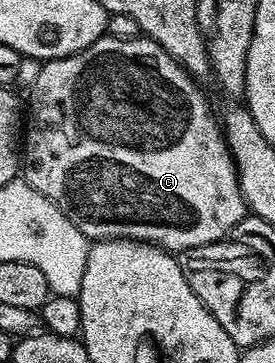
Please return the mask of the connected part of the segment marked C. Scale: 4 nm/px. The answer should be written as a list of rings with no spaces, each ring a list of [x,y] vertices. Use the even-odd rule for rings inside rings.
[[[104,36],[104,37],[101,37],[101,38],[99,38],[99,39],[97,39],[97,40],[96,40],[96,42],[94,42],[94,43],[93,43],[93,44],[89,44],[89,48],[85,48],[85,49],[84,49],[84,50],[82,50],[82,51],[81,51],[81,52],[77,52],[77,53],[76,53],[76,54],[70,54],[70,55],[69,55],[69,56],[65,56],[65,57],[64,57],[64,58],[52,58],[52,59],[50,59],[50,60],[47,60],[47,61],[44,61],[44,62],[43,62],[43,63],[42,63],[42,65],[40,65],[40,67],[39,67],[39,75],[38,75],[38,76],[37,76],[37,80],[36,80],[36,81],[35,81],[35,82],[34,82],[34,84],[33,84],[33,85],[32,85],[32,86],[30,86],[30,88],[29,88],[29,94],[31,94],[31,114],[30,114],[30,110],[29,110],[29,117],[28,117],[28,118],[27,118],[27,119],[26,119],[26,122],[25,122],[25,133],[24,133],[24,134],[23,134],[23,135],[22,135],[22,138],[21,138],[21,178],[22,178],[22,181],[24,181],[24,182],[27,182],[27,183],[28,183],[28,184],[29,184],[29,185],[30,185],[30,186],[31,186],[31,187],[32,187],[32,188],[33,188],[33,189],[35,189],[35,190],[36,190],[36,191],[37,191],[37,192],[41,192],[41,196],[45,196],[45,197],[46,197],[46,198],[47,198],[47,199],[48,199],[48,200],[49,200],[49,201],[51,201],[51,202],[52,202],[52,203],[53,203],[53,204],[57,204],[57,208],[61,208],[61,212],[65,212],[65,216],[69,216],[69,220],[73,220],[73,224],[77,224],[77,228],[78,228],[78,229],[79,229],[79,231],[80,231],[80,232],[81,232],[81,233],[83,233],[83,234],[84,234],[84,235],[85,235],[85,237],[86,237],[86,238],[88,238],[88,239],[89,239],[89,240],[102,240],[102,239],[104,239],[104,238],[128,238],[128,239],[129,239],[129,240],[133,240],[133,241],[134,241],[134,242],[149,242],[149,243],[151,243],[151,245],[153,245],[153,246],[160,246],[160,247],[161,247],[161,249],[162,249],[162,250],[166,250],[166,251],[168,251],[168,252],[182,252],[182,251],[185,251],[185,250],[192,250],[192,249],[193,249],[193,248],[197,248],[197,247],[198,247],[198,246],[204,246],[204,245],[205,245],[205,244],[209,244],[209,243],[210,243],[210,242],[222,242],[222,241],[224,241],[224,239],[226,239],[226,238],[227,238],[227,237],[228,237],[228,235],[230,235],[230,232],[231,232],[231,229],[232,229],[232,228],[233,228],[233,227],[234,227],[234,226],[236,226],[236,224],[237,224],[237,223],[238,223],[238,222],[239,222],[239,221],[240,221],[240,220],[241,220],[241,219],[243,219],[243,218],[246,218],[246,217],[247,217],[247,215],[248,215],[248,213],[249,213],[249,211],[248,211],[248,208],[247,208],[247,202],[246,202],[246,201],[245,201],[245,199],[243,199],[243,193],[242,193],[242,192],[241,192],[241,188],[240,188],[240,187],[239,187],[239,174],[238,174],[238,172],[237,172],[237,171],[235,171],[235,159],[234,159],[234,158],[232,158],[232,157],[231,157],[231,149],[229,149],[229,147],[227,147],[227,139],[226,139],[226,138],[224,138],[224,137],[223,137],[223,131],[222,131],[222,129],[221,129],[221,122],[220,122],[220,119],[219,119],[219,118],[218,118],[218,117],[217,117],[217,114],[214,114],[214,112],[213,112],[213,111],[211,111],[211,106],[210,106],[210,104],[209,104],[209,103],[207,103],[207,98],[206,98],[206,96],[205,96],[205,95],[203,95],[203,90],[202,90],[202,88],[201,88],[201,87],[199,87],[199,86],[202,86],[202,85],[200,85],[200,83],[199,83],[199,82],[198,82],[198,81],[196,81],[196,79],[194,79],[194,78],[192,78],[192,77],[191,77],[191,75],[190,75],[190,74],[188,74],[188,73],[187,73],[187,69],[186,69],[186,68],[185,68],[185,67],[183,67],[183,66],[182,66],[182,65],[181,65],[181,63],[179,63],[179,62],[178,62],[178,61],[177,61],[177,60],[173,60],[173,56],[169,56],[169,52],[165,52],[165,48],[161,48],[161,44],[157,44],[157,43],[156,43],[156,42],[155,42],[155,41],[153,41],[153,40],[152,40],[152,38],[148,38],[148,37],[146,37],[146,36],[140,36],[140,37],[137,37],[137,38],[112,38],[112,37],[110,37],[110,36]]]

